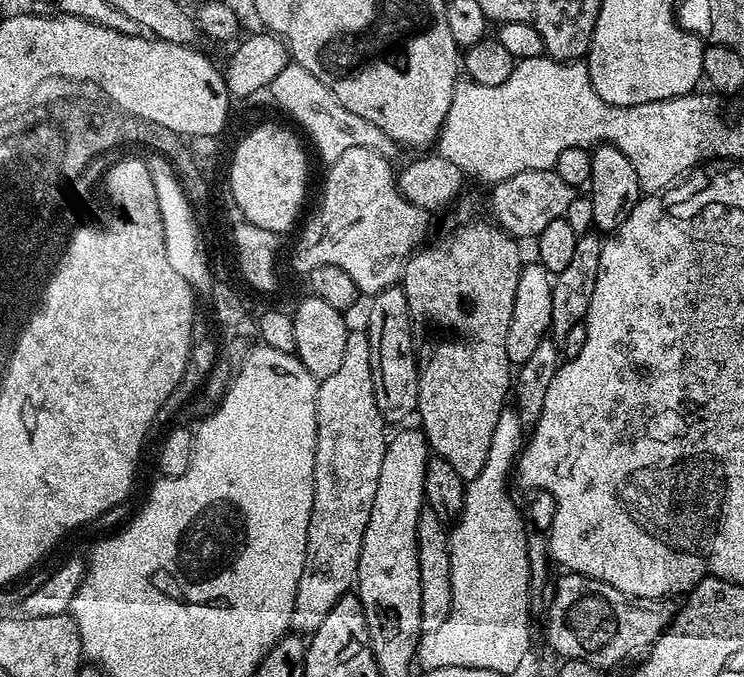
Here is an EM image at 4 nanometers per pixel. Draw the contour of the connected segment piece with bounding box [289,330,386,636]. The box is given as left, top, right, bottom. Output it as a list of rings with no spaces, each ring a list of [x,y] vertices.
[[[349,331],[346,354],[330,378],[319,381],[316,390],[316,465],[314,466],[314,502],[307,526],[306,562],[303,563],[298,589],[295,591],[294,610],[289,627],[299,635],[310,636],[330,610],[347,595],[355,585],[358,558],[361,556],[362,538],[369,522],[370,506],[378,490],[378,474],[382,470],[386,425],[374,402],[372,377],[372,341],[367,331]]]

